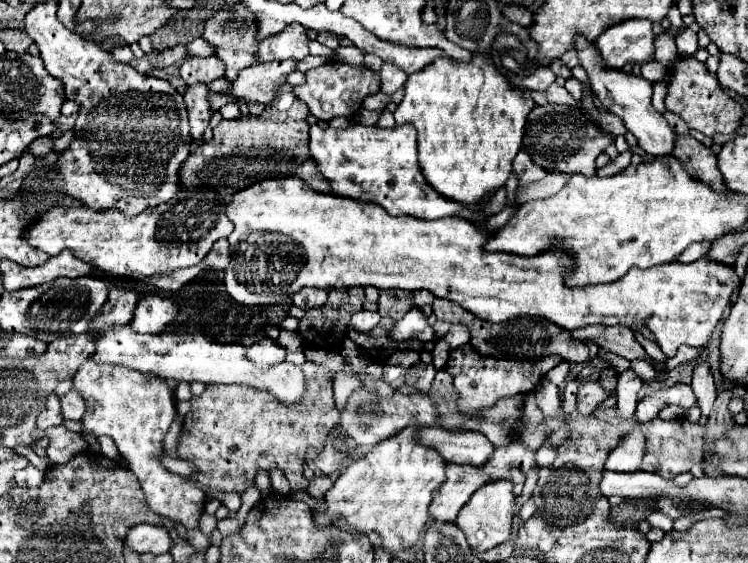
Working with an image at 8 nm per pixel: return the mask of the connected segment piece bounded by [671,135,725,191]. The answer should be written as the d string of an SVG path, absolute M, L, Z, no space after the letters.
M677 135L671 155L681 159L685 169L693 177L703 179L707 183L713 183L713 187L717 191L725 189L723 187L725 181L723 181L723 175L721 175L721 171L717 167L715 153L709 147L705 147L703 143L699 143L697 139L693 139L691 135Z

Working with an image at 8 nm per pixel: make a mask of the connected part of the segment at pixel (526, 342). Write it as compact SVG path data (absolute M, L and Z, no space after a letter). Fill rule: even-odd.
M435 299L433 301L433 313L437 319L445 319L451 323L465 323L471 331L471 345L475 351L481 351L481 355L497 355L505 359L517 359L517 361L539 361L547 355L559 355L569 363L583 363L589 359L589 347L583 341L577 341L569 335L569 331L557 327L555 323L543 319L543 317L517 317L499 325L491 325L483 319L477 319L473 313L465 311L459 303L449 299Z

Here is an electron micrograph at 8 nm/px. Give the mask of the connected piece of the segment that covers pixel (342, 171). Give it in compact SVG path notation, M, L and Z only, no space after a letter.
M361 123L349 125L347 129L323 129L319 125L311 125L309 151L311 157L317 161L321 173L327 175L327 179L331 181L331 193L349 199L379 203L389 215L441 219L451 217L461 209L483 211L493 197L491 193L483 203L475 203L475 207L469 207L439 195L425 181L425 175L421 175L421 167L417 161L417 131L409 123L393 129L383 129L375 125L367 127Z

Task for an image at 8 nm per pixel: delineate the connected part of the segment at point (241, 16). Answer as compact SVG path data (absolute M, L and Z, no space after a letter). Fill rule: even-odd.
M243 3L225 5L213 17L209 17L205 21L203 39L211 47L215 47L215 57L219 57L225 63L225 67L227 67L225 69L225 77L227 79L237 79L237 75L239 75L241 69L257 63L257 47L259 47L257 19L255 19L255 15Z

